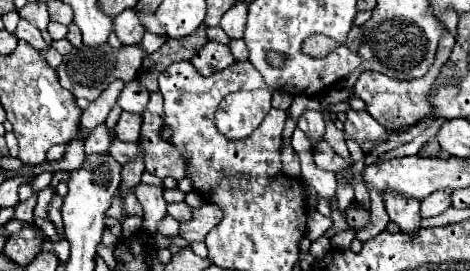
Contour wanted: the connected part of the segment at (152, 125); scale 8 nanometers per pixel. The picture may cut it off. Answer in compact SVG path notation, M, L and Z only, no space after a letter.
M151 92L151 100L143 112L143 128L141 128L141 136L143 136L143 150L145 150L145 170L159 176L159 178L175 178L181 180L185 176L185 160L181 158L181 152L173 150L173 146L169 146L165 140L161 140L161 122L163 122L163 98L159 92Z

